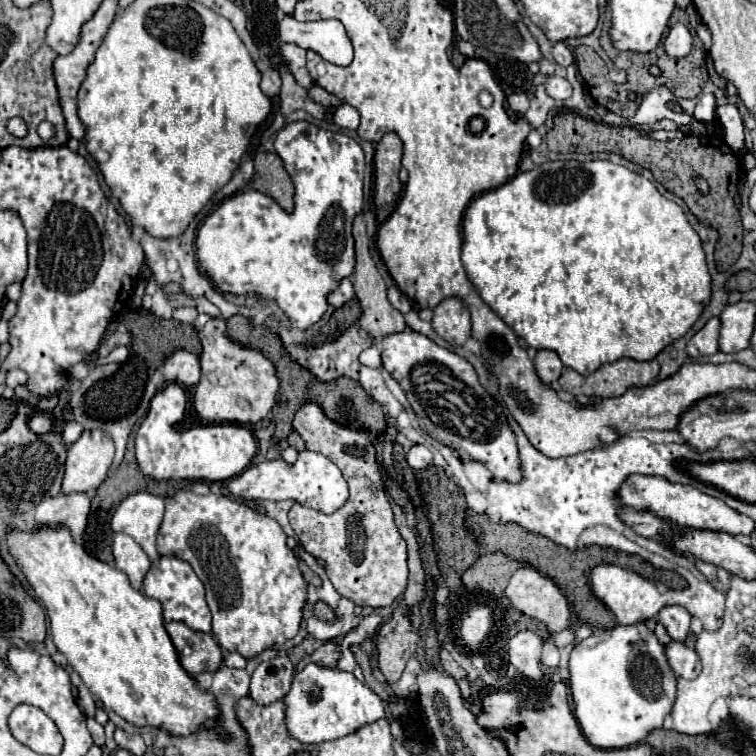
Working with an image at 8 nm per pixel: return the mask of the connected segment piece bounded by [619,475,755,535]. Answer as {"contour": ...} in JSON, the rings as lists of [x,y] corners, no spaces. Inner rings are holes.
{"contour":[[[629,475],[619,487],[619,503],[627,507],[635,507],[637,511],[651,511],[653,515],[659,515],[661,519],[671,519],[671,523],[679,523],[679,527],[685,527],[685,529],[725,531],[731,535],[737,535],[737,533],[749,535],[755,529],[755,523],[749,517],[727,507],[721,499],[711,497],[691,485],[671,483],[663,477]]]}

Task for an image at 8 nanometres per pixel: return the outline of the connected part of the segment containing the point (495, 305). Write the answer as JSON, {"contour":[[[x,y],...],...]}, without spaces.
{"contour":[[[547,161],[533,167],[531,171],[515,175],[497,189],[477,195],[467,205],[463,215],[461,261],[465,265],[469,281],[475,285],[483,301],[489,303],[489,307],[519,337],[523,337],[529,347],[557,351],[563,365],[575,369],[581,375],[589,375],[603,363],[613,363],[621,357],[631,357],[637,361],[649,361],[657,357],[663,347],[689,331],[689,327],[699,319],[703,307],[711,299],[711,277],[707,271],[701,239],[685,219],[681,207],[675,201],[663,197],[649,179],[611,161]]]}

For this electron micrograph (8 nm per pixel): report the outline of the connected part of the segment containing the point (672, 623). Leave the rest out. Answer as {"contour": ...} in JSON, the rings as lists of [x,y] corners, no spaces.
{"contour":[[[671,605],[671,607],[663,607],[659,611],[659,623],[663,623],[663,627],[667,629],[669,637],[673,641],[685,641],[689,635],[689,623],[691,623],[691,615],[687,613],[687,609]]]}

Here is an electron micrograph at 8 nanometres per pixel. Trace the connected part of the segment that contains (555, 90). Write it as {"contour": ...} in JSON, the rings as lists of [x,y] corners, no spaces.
{"contour":[[[537,73],[537,75],[535,75],[535,83],[537,83],[537,85],[545,83],[545,85],[547,85],[547,93],[549,93],[553,99],[567,99],[567,97],[571,97],[571,93],[573,93],[571,83],[569,83],[567,79],[563,79],[563,77],[555,77],[555,75],[543,77],[541,73]]]}

